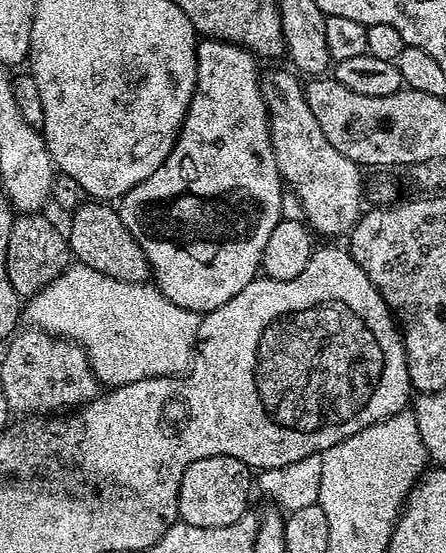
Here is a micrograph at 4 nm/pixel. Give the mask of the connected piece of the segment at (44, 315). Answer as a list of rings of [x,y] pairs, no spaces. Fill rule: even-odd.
[[[77,263],[71,264],[65,273],[25,302],[24,317],[30,320],[27,322],[33,328],[43,333],[76,342],[85,351],[102,387],[127,385],[153,377],[176,377],[185,373],[194,360],[200,320],[199,314],[173,305],[153,283],[121,282],[120,279],[112,279],[112,275],[103,275],[100,271],[92,271],[92,267]]]

